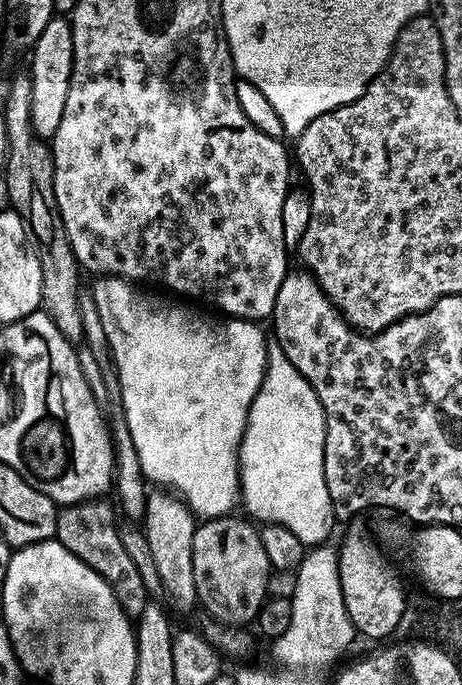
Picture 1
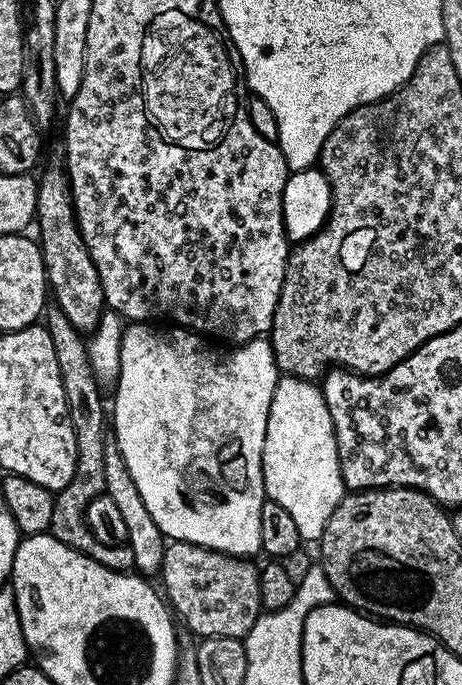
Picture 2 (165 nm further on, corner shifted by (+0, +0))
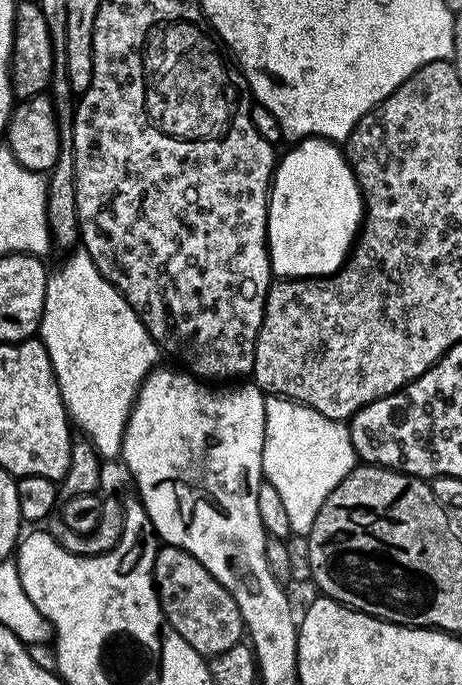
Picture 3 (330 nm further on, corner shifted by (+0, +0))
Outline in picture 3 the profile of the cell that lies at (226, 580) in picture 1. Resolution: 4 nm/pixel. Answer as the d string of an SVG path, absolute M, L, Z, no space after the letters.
M161 547L157 551L152 574L156 578L156 593L164 611L164 619L170 626L174 626L174 630L178 630L178 634L182 634L182 638L186 638L186 642L190 642L190 646L194 646L200 656L211 658L222 654L222 650L230 650L230 646L241 643L246 629L234 598L224 589L222 582L218 582L218 578L214 578L214 574L210 574L210 570L202 566L202 562L198 562L198 558L181 548Z

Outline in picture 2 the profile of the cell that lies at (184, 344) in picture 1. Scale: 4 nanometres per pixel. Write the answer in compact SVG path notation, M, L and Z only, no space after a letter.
M132 322L127 325L120 339L120 375L114 385L116 391L116 401L110 404L110 428L114 433L114 439L118 450L122 454L122 458L126 462L126 470L130 470L130 478L134 478L134 486L138 486L138 494L142 494L142 502L146 502L146 510L150 510L150 518L154 518L154 522L158 522L158 530L162 530L165 537L169 541L181 540L182 542L190 542L197 544L203 548L209 548L215 552L225 552L228 556L238 556L241 558L252 558L260 552L260 543L262 542L262 506L266 499L264 491L264 443L266 442L266 422L270 414L270 402L274 398L274 390L276 389L276 381L278 379L278 369L276 359L272 353L272 342L268 338L257 338L246 342L245 344L237 344L229 347L229 352L219 352L215 343L209 342L201 333L191 331L179 326L157 326L152 322Z

